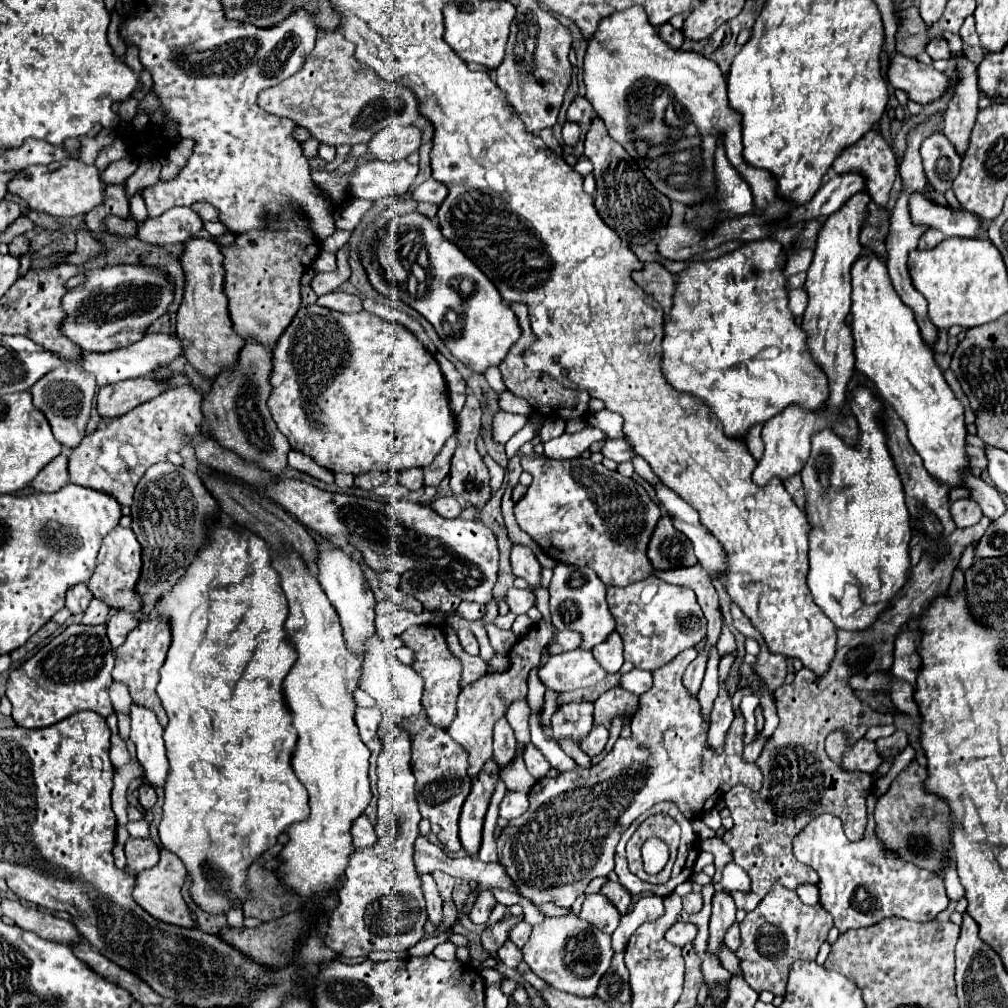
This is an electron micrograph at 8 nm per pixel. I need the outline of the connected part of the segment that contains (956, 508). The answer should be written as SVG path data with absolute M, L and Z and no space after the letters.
M972 499L954 501L950 505L950 513L952 513L952 519L954 519L956 527L970 527L970 525L978 523L980 517L982 517L980 507Z

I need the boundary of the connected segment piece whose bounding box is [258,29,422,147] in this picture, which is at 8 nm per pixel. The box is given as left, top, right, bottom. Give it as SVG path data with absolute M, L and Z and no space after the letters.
M340 29L324 31L324 35L316 39L316 47L306 57L302 69L298 73L294 73L292 77L288 77L286 81L282 81L280 85L274 85L272 89L264 89L258 95L258 105L262 109L268 109L268 113L294 119L298 125L306 127L312 133L312 137L316 137L318 141L322 141L326 145L334 145L334 147L344 145L344 143L346 145L368 143L380 129L384 129L388 125L396 125L396 123L412 125L422 115L420 101L416 99L416 95L408 87L390 85L390 81L382 79L368 65L360 63L354 57L354 51L356 49L354 49L352 41L342 37Z

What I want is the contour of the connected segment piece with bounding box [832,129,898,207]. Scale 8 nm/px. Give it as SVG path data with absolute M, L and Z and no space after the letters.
M870 129L856 145L846 147L832 165L836 173L860 171L866 179L866 191L878 205L886 207L888 193L896 179L898 161L878 129Z

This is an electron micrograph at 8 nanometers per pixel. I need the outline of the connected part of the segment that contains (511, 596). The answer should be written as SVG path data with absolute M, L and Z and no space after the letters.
M512 587L506 593L506 603L514 615L522 615L522 613L528 613L528 609L536 605L536 595L530 589L514 589Z

